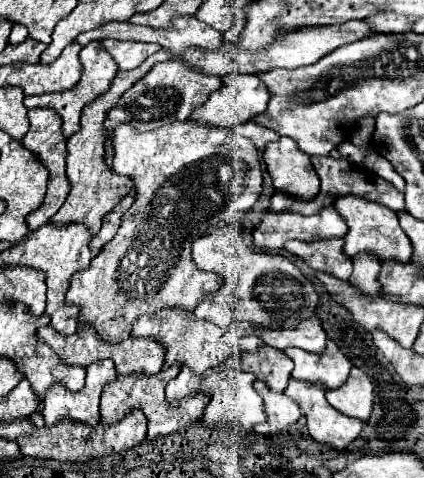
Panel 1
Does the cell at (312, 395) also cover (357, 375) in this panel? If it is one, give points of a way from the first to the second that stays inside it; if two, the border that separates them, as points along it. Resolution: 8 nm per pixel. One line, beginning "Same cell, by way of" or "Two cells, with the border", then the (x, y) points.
Two cells, with the border (326, 389), (327, 400), (334, 409), (347, 416), (358, 418), (358, 421), (363, 421), (364, 423)

